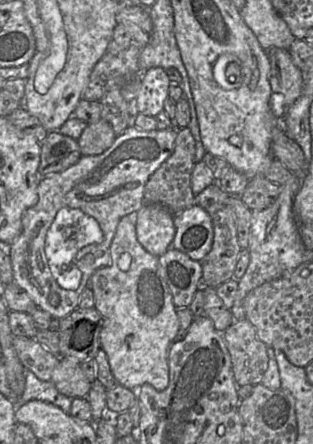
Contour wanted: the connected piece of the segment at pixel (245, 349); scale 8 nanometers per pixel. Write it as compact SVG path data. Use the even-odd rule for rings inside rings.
M235 320L224 332L237 386L261 384L268 369L267 346L247 320Z

